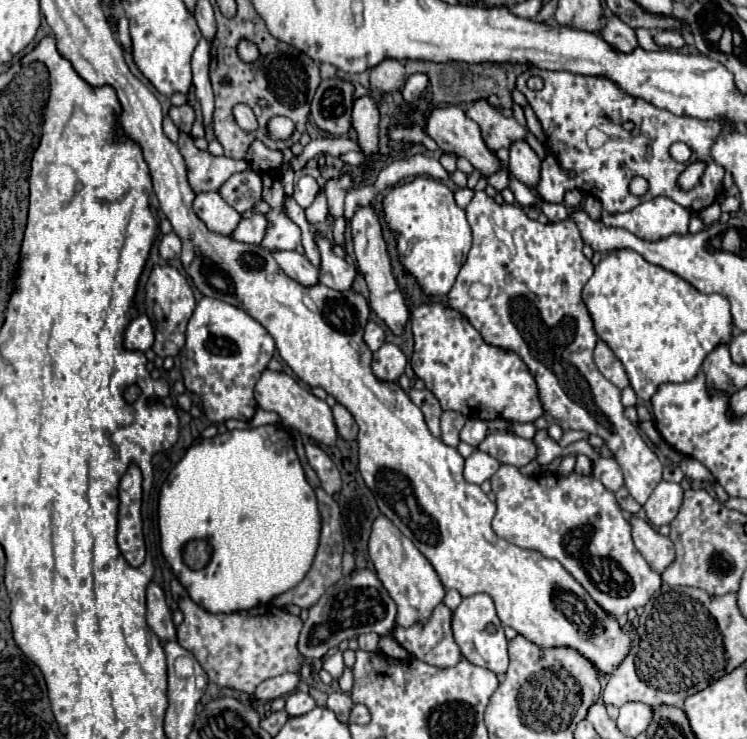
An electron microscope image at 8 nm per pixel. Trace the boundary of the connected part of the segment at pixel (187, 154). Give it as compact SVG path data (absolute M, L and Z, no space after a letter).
M185 132L179 134L177 148L185 158L187 172L189 172L189 184L197 194L211 192L211 190L217 192L233 174L245 172L249 168L245 160L213 156L207 150L199 150L193 144L191 134L185 134Z

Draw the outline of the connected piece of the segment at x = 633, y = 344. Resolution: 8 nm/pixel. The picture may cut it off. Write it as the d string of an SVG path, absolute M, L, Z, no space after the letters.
M615 250L609 252L597 266L595 274L583 288L583 302L593 318L593 326L597 336L615 352L615 356L623 362L625 372L631 380L631 388L637 398L649 402L661 384L681 384L691 382L705 356L721 342L729 342L731 338L731 312L729 302L719 294L701 294L689 282L679 278L677 274L663 270L661 266L653 266L643 260L633 250Z

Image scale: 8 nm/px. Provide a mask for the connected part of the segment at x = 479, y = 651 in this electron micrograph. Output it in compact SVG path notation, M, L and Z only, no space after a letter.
M473 594L463 598L463 602L453 612L453 636L465 660L487 668L497 676L507 672L507 638L503 634L503 624L495 614L495 606L489 594Z

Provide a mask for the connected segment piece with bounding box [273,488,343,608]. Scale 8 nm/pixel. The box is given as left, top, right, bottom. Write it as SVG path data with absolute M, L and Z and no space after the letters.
M315 488L317 494L317 504L319 504L319 514L321 514L321 542L319 542L319 550L315 556L315 562L311 566L311 570L307 572L307 576L289 592L277 596L273 600L273 604L277 606L285 606L285 604L297 604L299 608L311 608L327 590L327 586L335 584L337 580L341 580L341 556L343 556L343 534L341 534L341 512L337 502L323 490L323 488Z

